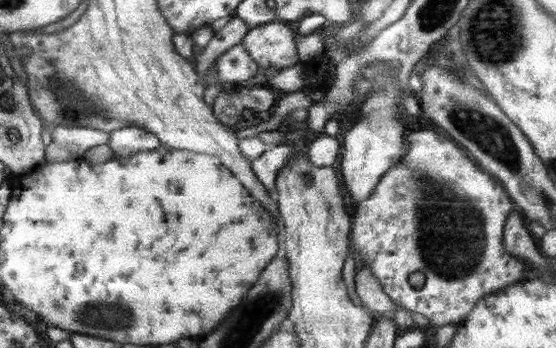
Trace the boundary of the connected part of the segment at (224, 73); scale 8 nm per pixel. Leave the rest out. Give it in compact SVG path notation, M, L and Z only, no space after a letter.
M241 44L232 46L215 62L220 85L226 82L232 82L232 84L247 82L252 76L260 77L262 72L256 61L246 54L246 48Z

